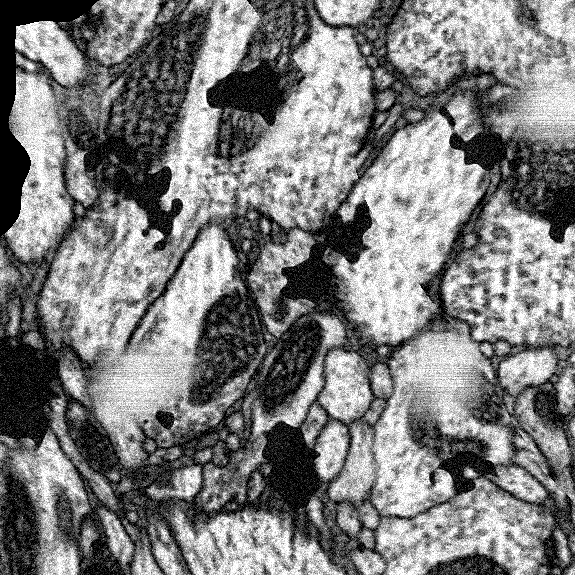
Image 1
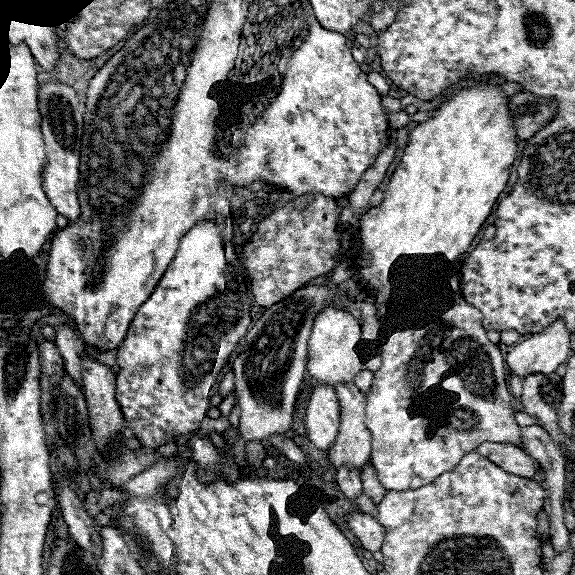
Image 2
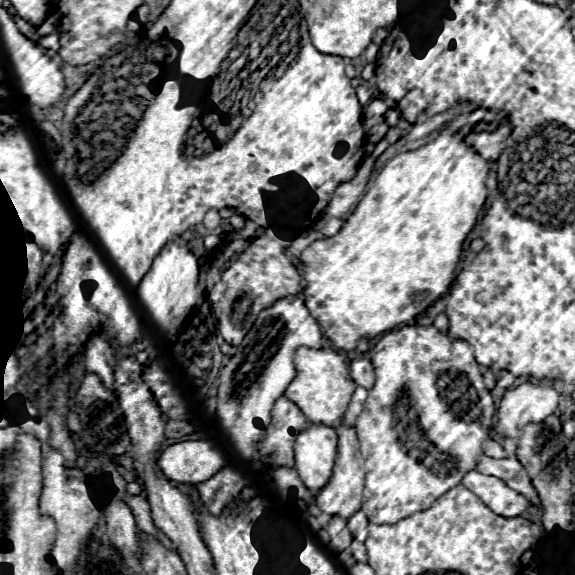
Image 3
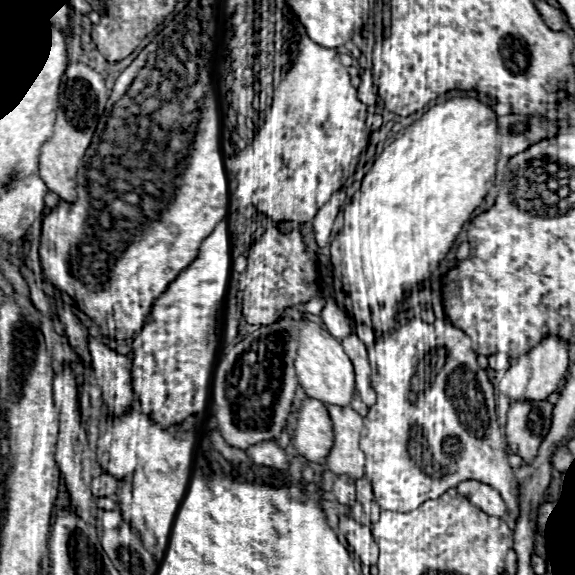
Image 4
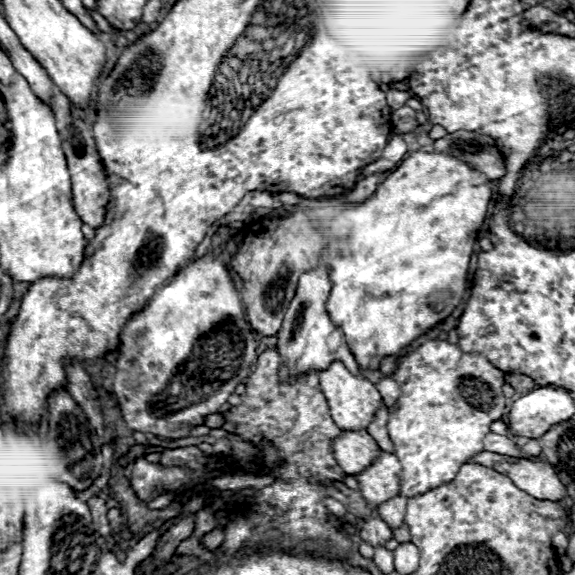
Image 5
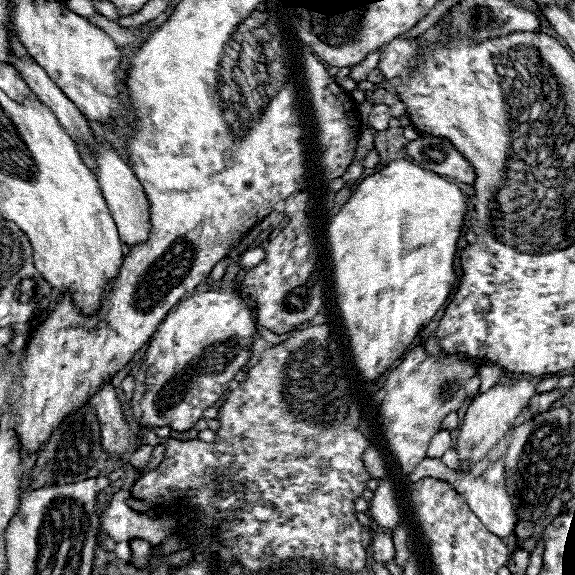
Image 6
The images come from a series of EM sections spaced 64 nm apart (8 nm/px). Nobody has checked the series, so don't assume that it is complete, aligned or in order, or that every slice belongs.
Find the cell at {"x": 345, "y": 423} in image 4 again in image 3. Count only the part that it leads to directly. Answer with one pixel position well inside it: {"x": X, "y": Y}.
{"x": 343, "y": 494}

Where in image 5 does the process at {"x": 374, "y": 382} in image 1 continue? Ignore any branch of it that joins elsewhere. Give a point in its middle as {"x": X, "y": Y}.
{"x": 389, "y": 389}

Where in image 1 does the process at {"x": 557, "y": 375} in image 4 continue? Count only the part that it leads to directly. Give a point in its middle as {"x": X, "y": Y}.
{"x": 532, "y": 368}

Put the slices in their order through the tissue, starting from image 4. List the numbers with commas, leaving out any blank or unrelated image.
4, 2, 1, 3, 5, 6

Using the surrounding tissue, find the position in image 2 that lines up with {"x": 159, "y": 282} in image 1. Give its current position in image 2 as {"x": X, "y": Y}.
{"x": 145, "y": 288}

